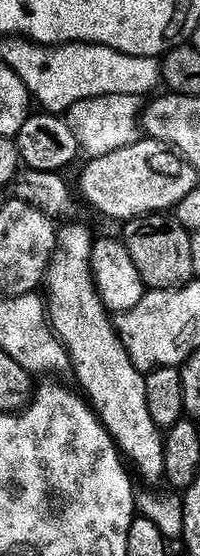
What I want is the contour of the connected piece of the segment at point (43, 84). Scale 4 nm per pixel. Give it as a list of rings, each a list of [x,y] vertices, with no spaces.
[[[61,44],[58,47],[59,66],[71,68],[27,68],[22,76],[34,103],[48,113],[63,114],[83,99],[103,95],[150,97],[156,91],[154,88],[160,87],[163,69],[154,56],[130,56],[100,44]]]

